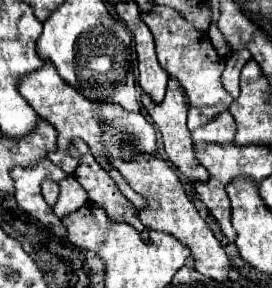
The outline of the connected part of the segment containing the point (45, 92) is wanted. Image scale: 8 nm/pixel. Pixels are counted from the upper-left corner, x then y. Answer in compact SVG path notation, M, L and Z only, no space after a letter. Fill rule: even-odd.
M45 61L45 65L41 69L37 69L35 73L27 73L25 77L21 77L19 81L19 91L21 95L29 101L29 105L41 115L45 117L45 121L49 121L59 137L57 137L57 151L49 153L49 159L65 169L65 173L69 173L71 169L71 157L69 157L69 145L71 145L71 139L73 137L81 137L95 161L109 173L109 177L117 183L119 191L139 209L145 199L137 193L133 193L133 189L129 187L129 183L121 177L121 173L109 165L109 157L121 157L121 159L129 159L137 153L157 153L157 145L155 145L155 129L153 125L141 115L141 113L133 113L133 111L125 111L121 105L117 103L97 103L97 101L91 101L87 99L85 95L81 95L79 91L75 91L69 83L65 83L61 79L61 75L57 73L55 65L51 61ZM97 117L105 117L107 119L107 125L101 127Z

